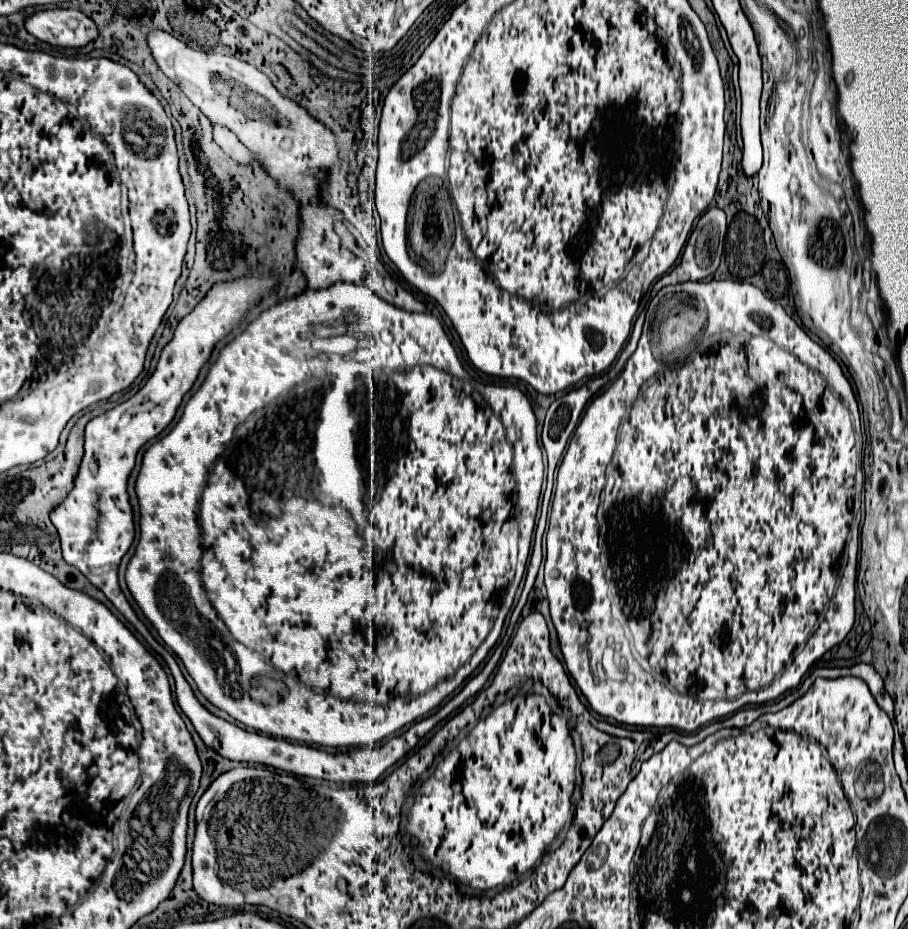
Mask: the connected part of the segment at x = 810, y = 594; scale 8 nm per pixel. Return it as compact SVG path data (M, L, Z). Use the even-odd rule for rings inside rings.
M699 281L699 283L689 283L689 287L685 287L685 291L689 291L687 295L697 295L699 299L705 301L705 309L707 309L707 327L705 327L704 334L699 345L699 351L685 363L681 365L679 369L669 369L664 367L661 361L655 359L655 346L660 342L660 332L658 330L659 325L663 325L660 317L663 314L662 308L669 309L671 305L662 305L666 303L670 298L672 302L672 285L662 288L654 298L651 299L647 306L645 322L642 329L642 334L639 339L639 345L637 345L637 351L629 357L623 373L619 375L619 379L615 379L601 395L597 395L591 405L587 407L585 411L585 417L581 419L579 427L575 429L571 441L569 441L569 451L565 453L563 457L563 463L559 465L559 473L557 473L557 491L555 491L555 497L553 497L553 509L551 509L551 515L549 515L549 529L547 529L547 561L545 561L545 587L547 587L547 599L549 599L549 609L551 609L551 621L555 625L555 631L557 631L557 637L559 637L559 647L561 647L561 653L563 653L563 661L565 661L565 667L569 671L569 675L575 679L577 687L581 689L581 693L587 697L591 709L603 717L611 717L615 719L617 723L623 723L623 725L633 725L633 727L675 727L675 729L681 729L681 731L697 731L699 727L715 721L715 719L721 719L721 717L727 717L731 713L735 713L737 709L743 709L747 705L761 705L761 703L767 703L767 701L773 701L777 699L779 695L783 695L785 691L793 689L799 685L801 677L807 673L807 669L819 659L823 657L831 647L839 645L847 633L851 631L853 623L855 623L855 581L857 574L858 564L858 551L859 551L859 528L861 526L862 519L862 493L865 483L865 475L862 470L862 451L863 446L863 434L861 431L860 423L860 412L859 405L856 399L856 395L839 363L819 345L815 343L813 339L809 339L809 335L785 313L785 309L781 306L779 301L771 299L771 297L765 297L761 293L761 289L757 289L755 285L747 283L746 281ZM817 373L819 373L819 413L817 413ZM603 551L603 561L599 563L599 553ZM623 605L627 605L627 615L623 610Z

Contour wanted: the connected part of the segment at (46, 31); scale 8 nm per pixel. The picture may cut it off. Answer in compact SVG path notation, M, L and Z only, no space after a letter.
M45 9L27 19L27 31L39 41L63 49L81 49L99 37L99 27L75 9Z

